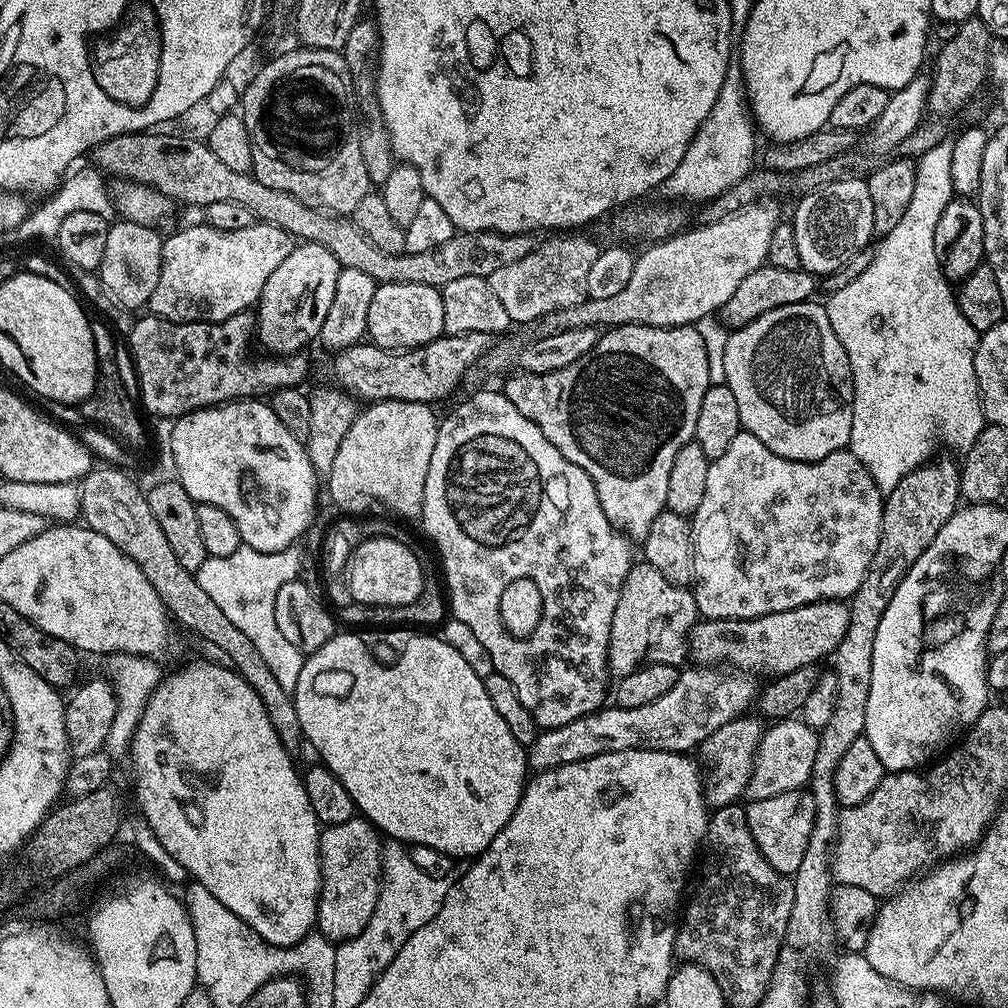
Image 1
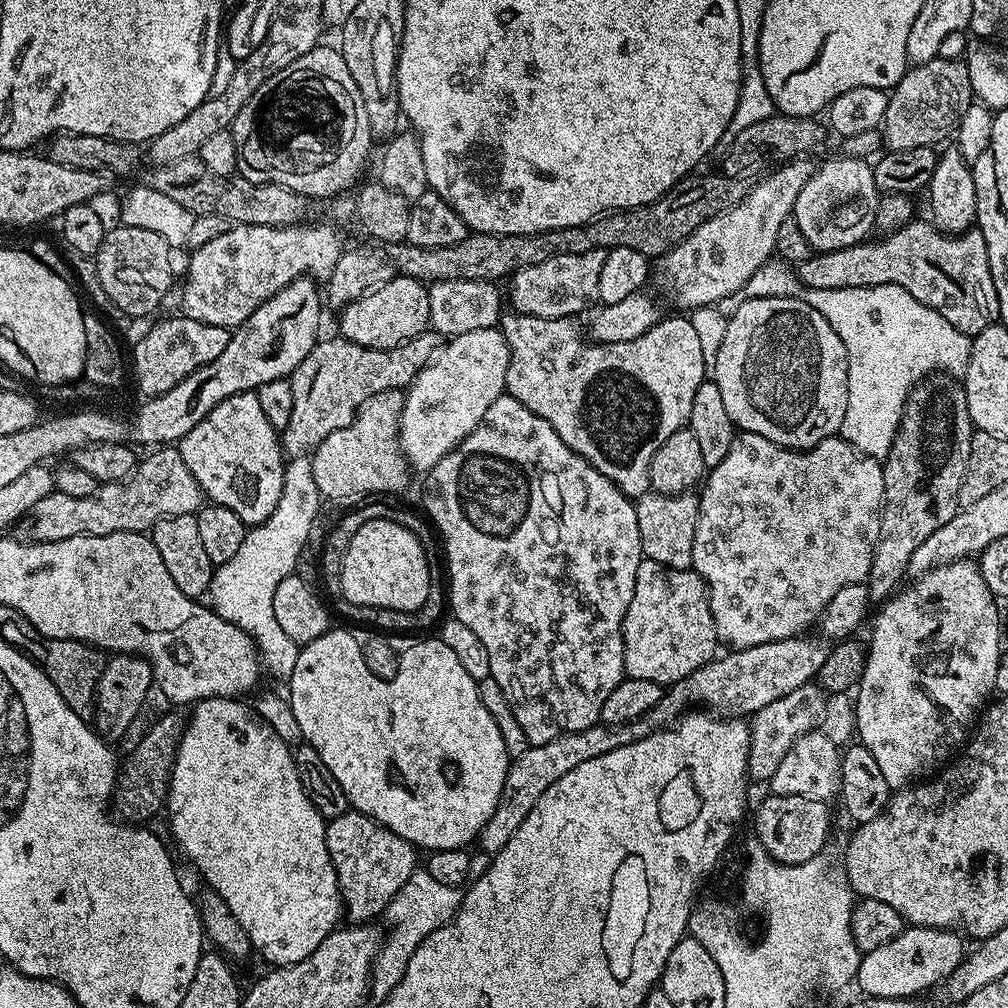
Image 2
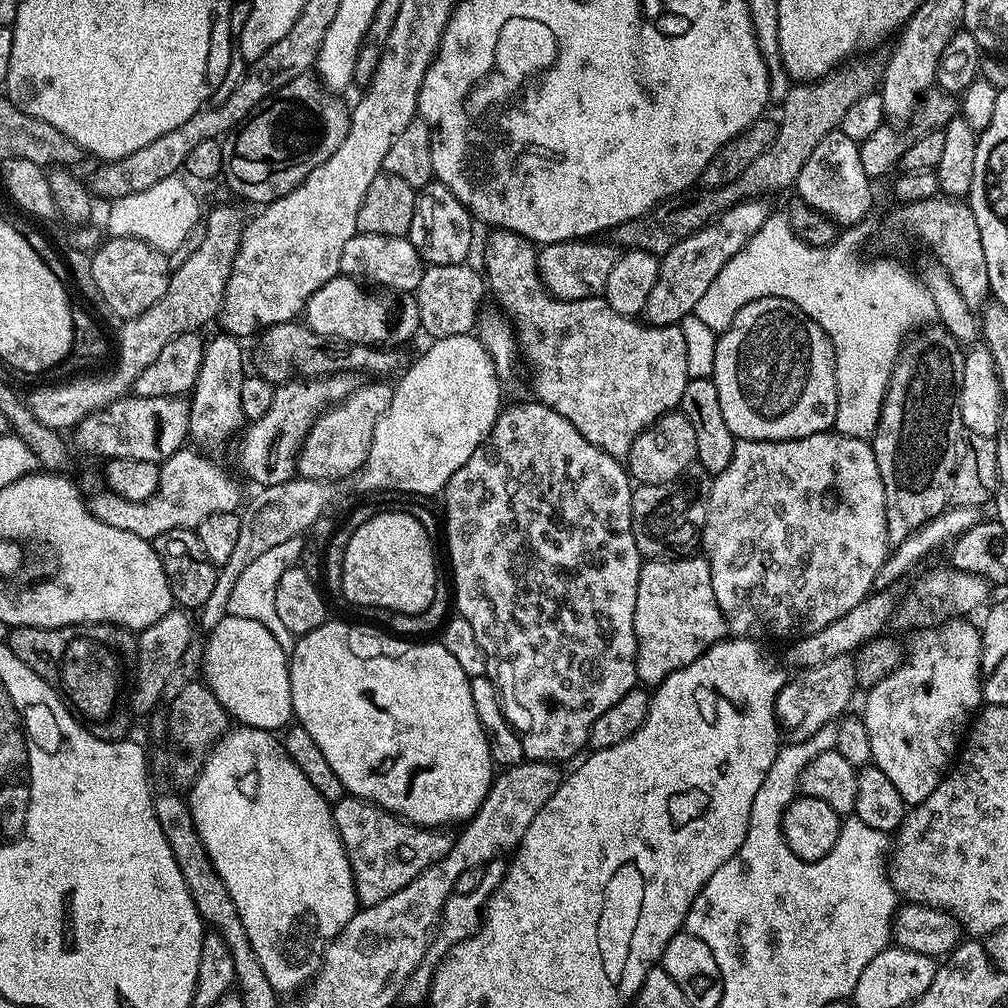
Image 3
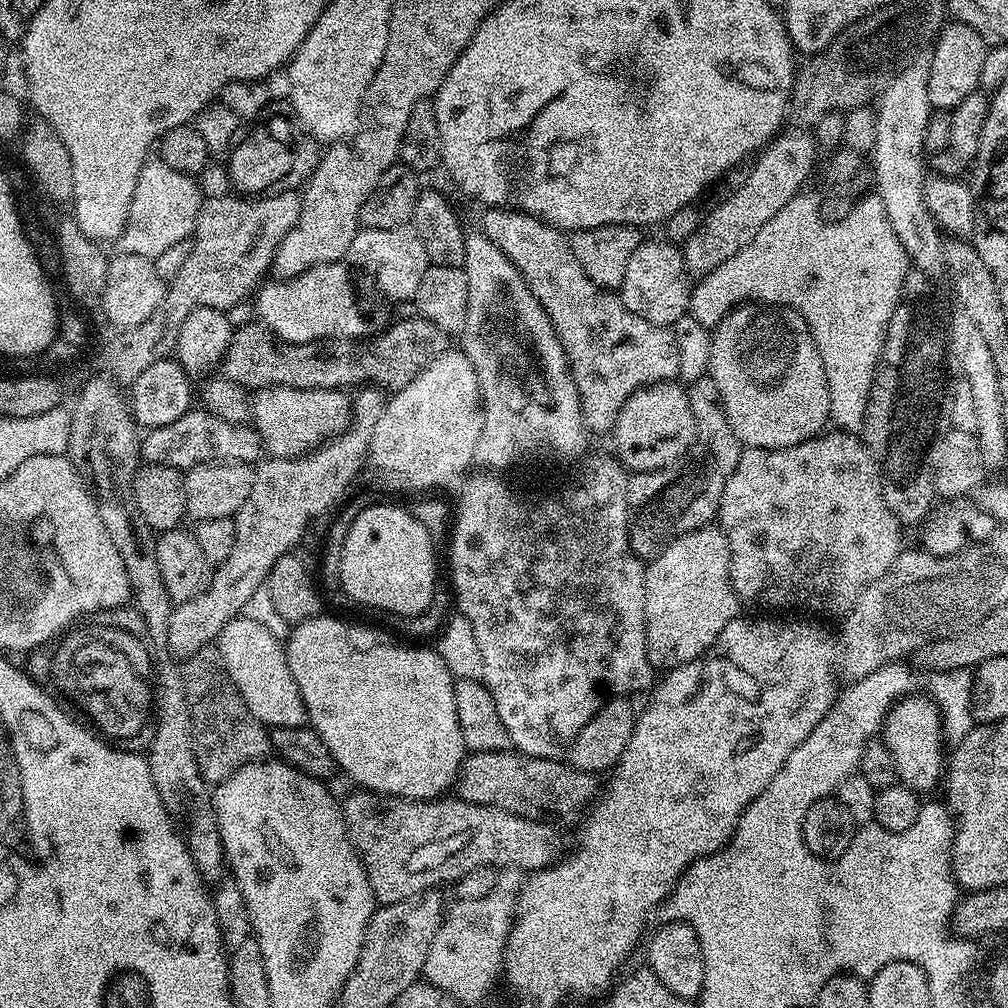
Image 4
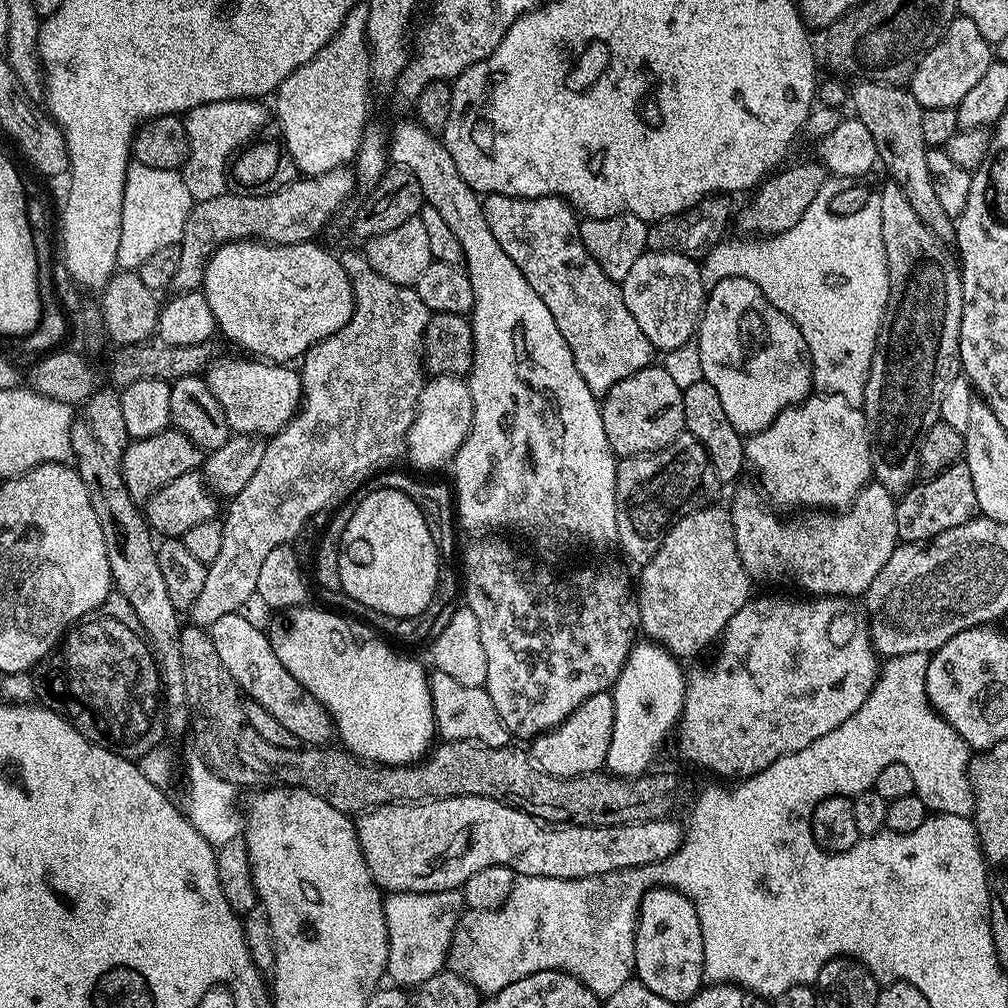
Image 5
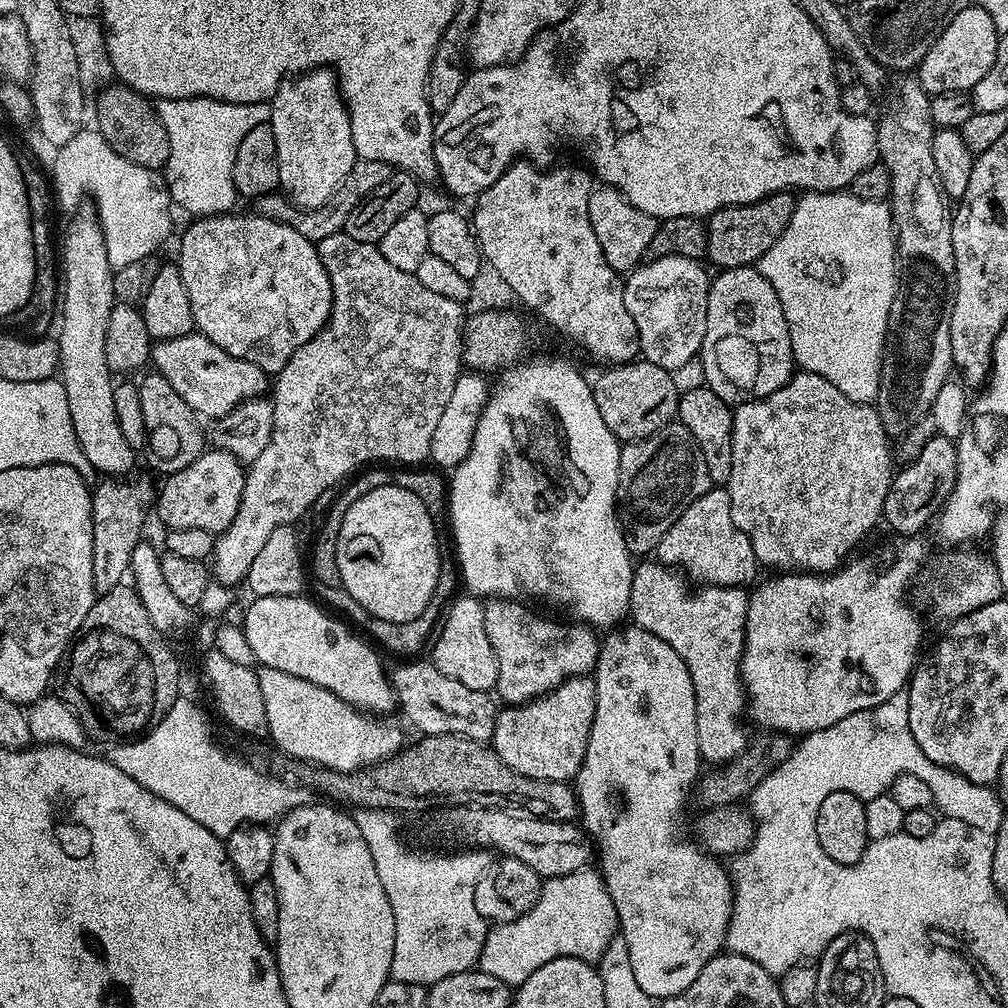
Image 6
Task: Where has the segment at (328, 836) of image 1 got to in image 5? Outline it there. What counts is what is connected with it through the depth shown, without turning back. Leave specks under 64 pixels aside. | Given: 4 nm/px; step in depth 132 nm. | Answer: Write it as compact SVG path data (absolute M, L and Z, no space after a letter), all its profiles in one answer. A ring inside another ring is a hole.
M451 796L445 800L427 800L425 804L387 804L372 808L368 812L361 812L355 817L356 833L358 842L362 846L362 854L366 858L366 866L372 875L372 881L380 889L381 893L393 892L451 892L463 889L466 878L475 874L478 870L486 870L486 866L506 866L516 876L541 876L542 878L566 878L567 880L581 880L591 876L601 876L607 872L621 872L627 868L648 868L656 864L663 865L666 858L670 858L680 848L685 840L685 829L676 818L663 820L651 820L641 824L615 824L614 826L574 826L573 824L549 824L536 817L526 814L520 808L512 808L503 804L501 800L494 798L482 798L481 796Z

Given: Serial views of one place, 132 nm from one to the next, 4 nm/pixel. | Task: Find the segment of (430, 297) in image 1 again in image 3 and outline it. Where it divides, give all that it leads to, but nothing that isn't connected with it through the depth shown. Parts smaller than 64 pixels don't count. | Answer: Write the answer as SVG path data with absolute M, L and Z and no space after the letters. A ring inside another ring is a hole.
M343 274L330 278L308 299L302 316L308 328L323 336L331 336L337 340L354 342L355 344L371 344L384 346L393 336L397 345L404 344L415 332L421 331L418 302L415 295L400 294L396 299L396 325L392 328L392 300L388 294L379 291L367 292L365 285L359 279ZM384 295L384 296L379 296ZM389 296L389 297L388 297ZM400 343L400 344L399 344Z

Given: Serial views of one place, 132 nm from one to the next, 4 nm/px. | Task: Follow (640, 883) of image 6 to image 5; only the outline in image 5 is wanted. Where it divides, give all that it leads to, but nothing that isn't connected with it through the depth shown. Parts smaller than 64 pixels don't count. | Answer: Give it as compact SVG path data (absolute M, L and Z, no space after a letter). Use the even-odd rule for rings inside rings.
M637 642L630 650L610 691L614 698L614 730L610 734L610 748L606 768L611 775L621 778L636 778L647 773L656 760L656 751L664 744L668 735L673 735L684 709L685 669L680 669L681 661L660 644ZM671 886L649 888L639 901L634 976L654 994L668 999L673 1006L691 1000L702 987L706 976L706 945L702 942L702 926L690 898Z

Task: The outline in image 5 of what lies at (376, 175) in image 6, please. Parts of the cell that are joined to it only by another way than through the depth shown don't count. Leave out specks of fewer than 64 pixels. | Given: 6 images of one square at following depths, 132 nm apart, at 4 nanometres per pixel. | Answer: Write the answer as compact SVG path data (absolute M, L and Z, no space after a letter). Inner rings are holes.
M351 167L335 168L321 176L305 176L297 178L286 187L276 192L266 193L263 196L248 196L239 190L225 190L218 198L206 198L195 201L186 218L186 230L180 239L178 258L178 274L174 274L172 288L176 292L191 292L199 289L204 283L204 267L208 258L232 240L257 239L261 242L274 244L306 244L317 239L316 236L332 220L332 215L348 200L352 191L357 191L356 173Z

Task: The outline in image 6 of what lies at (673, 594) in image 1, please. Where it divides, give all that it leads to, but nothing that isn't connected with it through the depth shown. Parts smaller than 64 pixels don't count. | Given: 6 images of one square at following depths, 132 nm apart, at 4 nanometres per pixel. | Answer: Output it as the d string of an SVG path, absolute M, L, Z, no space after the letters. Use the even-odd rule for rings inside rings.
M727 487L709 488L702 498L690 502L690 506L682 510L682 518L678 518L678 522L674 522L674 526L662 534L662 542L658 542L654 553L655 559L661 564L679 566L700 586L738 588L751 585L757 579L758 571L754 546L750 546L750 538L746 538L746 534L734 526L731 505Z

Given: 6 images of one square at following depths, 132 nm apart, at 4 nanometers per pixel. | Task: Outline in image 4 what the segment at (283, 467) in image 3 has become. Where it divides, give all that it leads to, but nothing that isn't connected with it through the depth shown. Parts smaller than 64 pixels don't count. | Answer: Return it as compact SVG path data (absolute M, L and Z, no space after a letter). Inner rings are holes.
M200 406L182 414L178 422L170 422L170 426L145 431L140 440L140 454L147 463L181 470L196 464L255 465L261 459L260 452L262 456L260 434L251 423L231 424Z

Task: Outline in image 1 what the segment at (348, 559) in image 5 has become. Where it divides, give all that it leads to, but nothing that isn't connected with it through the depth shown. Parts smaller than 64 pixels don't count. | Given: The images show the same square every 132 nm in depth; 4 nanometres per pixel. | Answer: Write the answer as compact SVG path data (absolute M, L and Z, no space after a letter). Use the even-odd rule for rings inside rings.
M392 536L370 537L352 551L348 560L348 593L358 604L373 608L397 608L414 602L422 594L426 575L415 557L412 544L403 544Z

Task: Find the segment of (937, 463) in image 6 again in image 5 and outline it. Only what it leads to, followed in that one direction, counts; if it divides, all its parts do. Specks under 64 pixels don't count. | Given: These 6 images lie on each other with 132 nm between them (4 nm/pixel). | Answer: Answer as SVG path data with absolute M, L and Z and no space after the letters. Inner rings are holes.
M957 462L942 469L938 475L921 479L896 500L898 537L904 542L933 540L954 526L962 526L977 515L974 498L974 478L970 478L967 464Z

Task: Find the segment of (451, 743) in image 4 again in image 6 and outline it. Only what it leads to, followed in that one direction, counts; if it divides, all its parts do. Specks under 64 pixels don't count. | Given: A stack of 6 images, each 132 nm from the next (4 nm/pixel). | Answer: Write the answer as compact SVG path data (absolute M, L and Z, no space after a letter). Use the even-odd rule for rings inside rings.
M303 595L258 596L253 599L250 607L244 611L242 625L246 642L250 642L253 661L266 668L286 670L286 674L306 678L306 682L314 682L338 694L338 698L342 698L353 708L361 709L365 713L388 714L391 708L395 709L396 697L392 691L389 673L386 668L384 672L384 664L380 661L381 653L367 639L359 640L342 621L327 616L318 605L304 599Z

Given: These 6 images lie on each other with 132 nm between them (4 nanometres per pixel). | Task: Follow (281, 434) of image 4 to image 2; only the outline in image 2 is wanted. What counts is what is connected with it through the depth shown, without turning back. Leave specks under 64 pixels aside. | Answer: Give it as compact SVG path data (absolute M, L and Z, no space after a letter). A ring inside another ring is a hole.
M399 388L382 390L382 394L374 394L374 398L366 398L366 402L356 412L356 416L342 430L334 430L323 440L315 452L311 453L314 482L318 482L318 490L325 501L341 504L344 510L365 503L369 498L380 498L383 492L400 492L408 484L410 465L404 458L400 448L400 419L404 409L405 393Z

